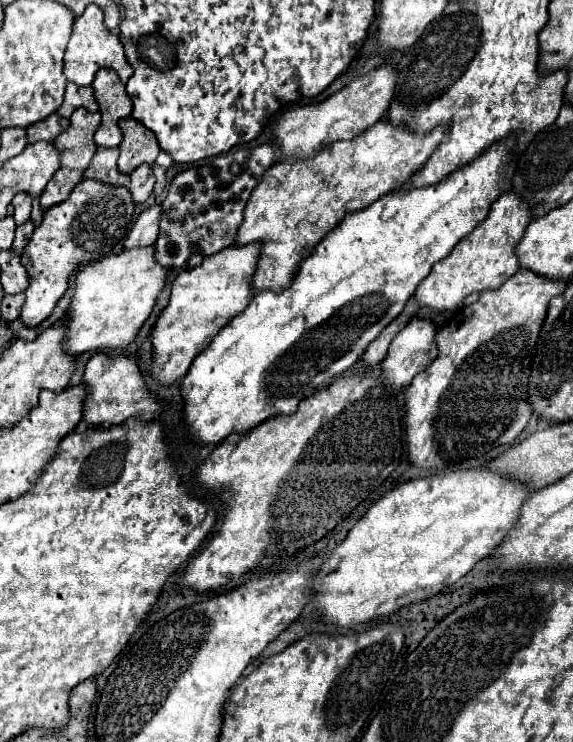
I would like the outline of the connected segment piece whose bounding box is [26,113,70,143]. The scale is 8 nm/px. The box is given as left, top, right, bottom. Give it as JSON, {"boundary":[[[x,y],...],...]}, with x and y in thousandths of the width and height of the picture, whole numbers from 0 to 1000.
{"boundary":[[[94,152],[84,160],[77,160],[77,166],[63,166],[63,171],[49,171],[49,177],[45,177],[49,193],[63,193],[63,190],[91,193],[119,168],[122,168],[119,160]]]}

